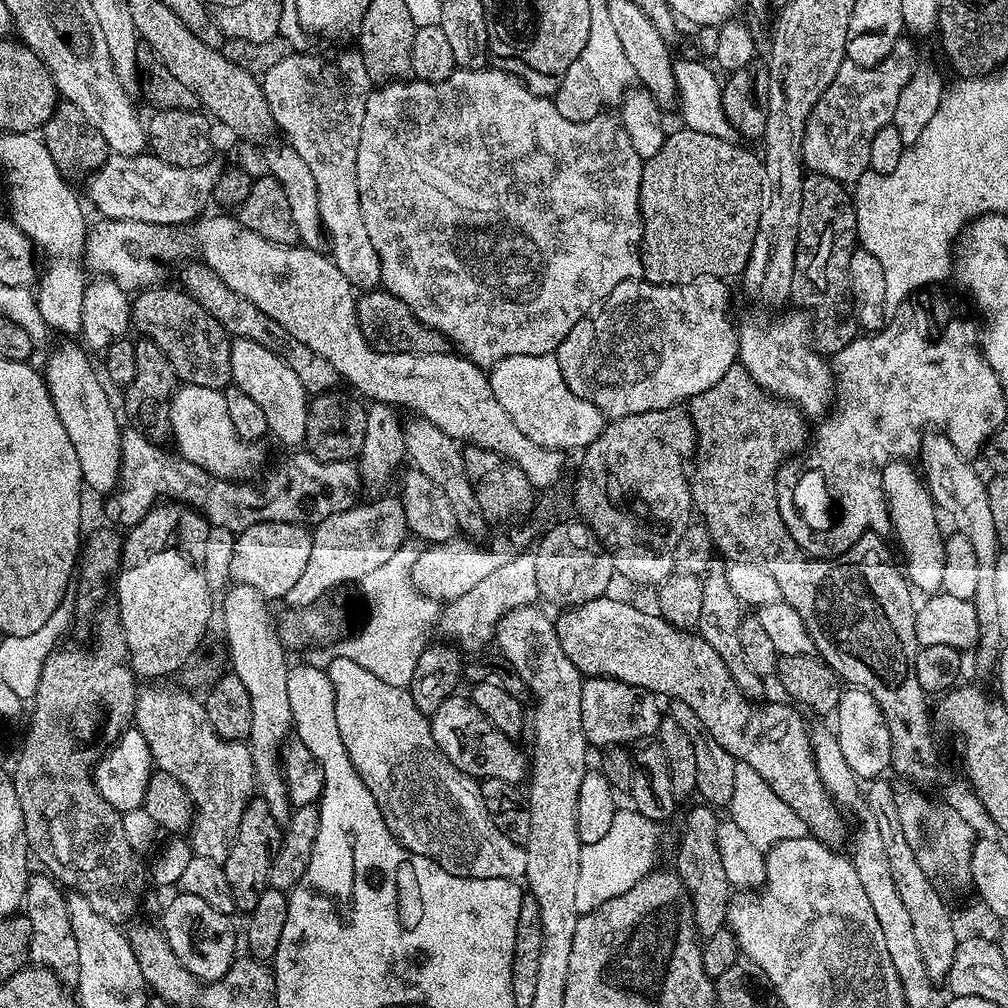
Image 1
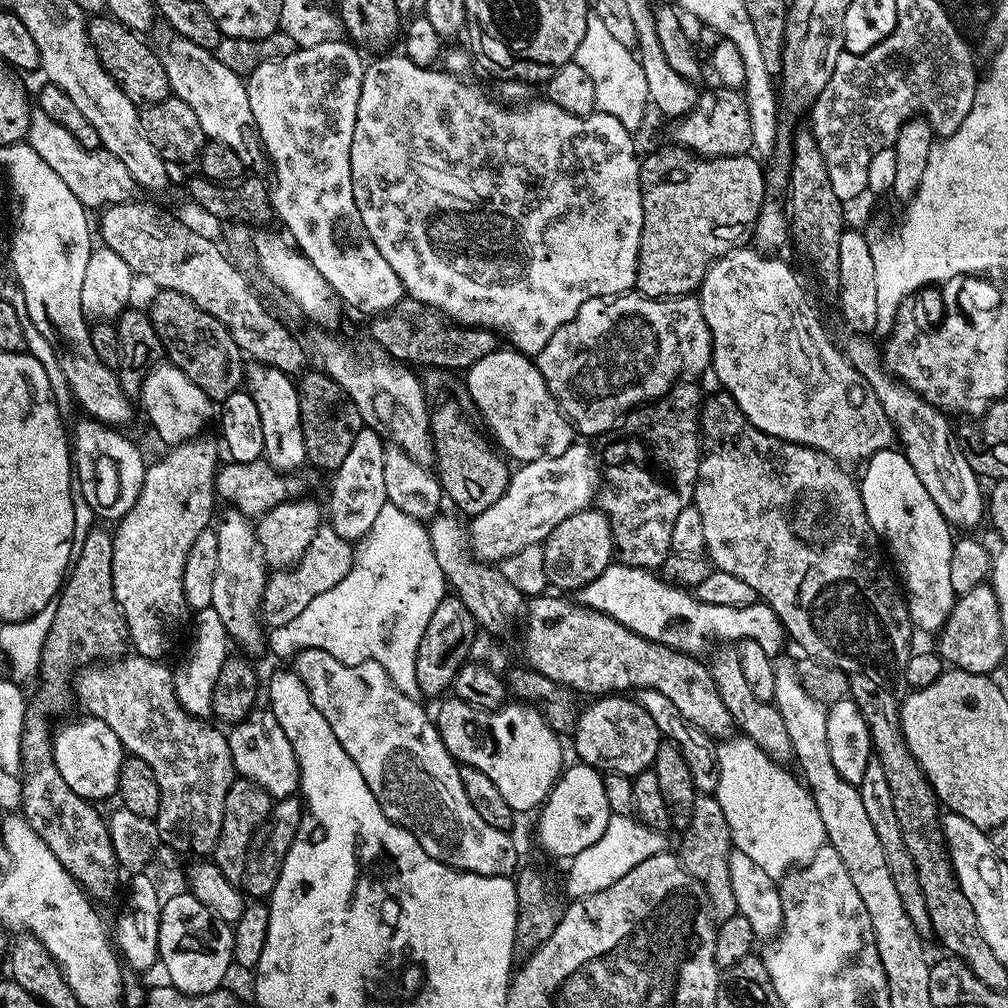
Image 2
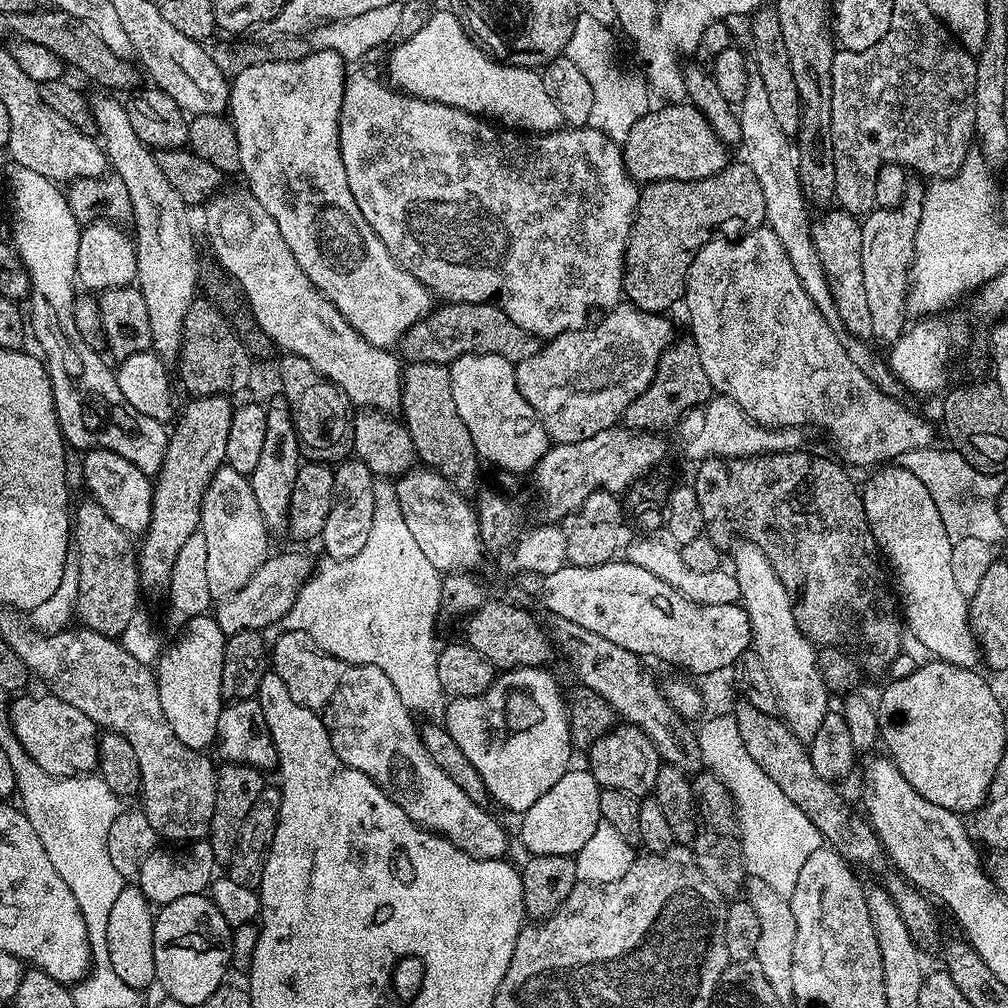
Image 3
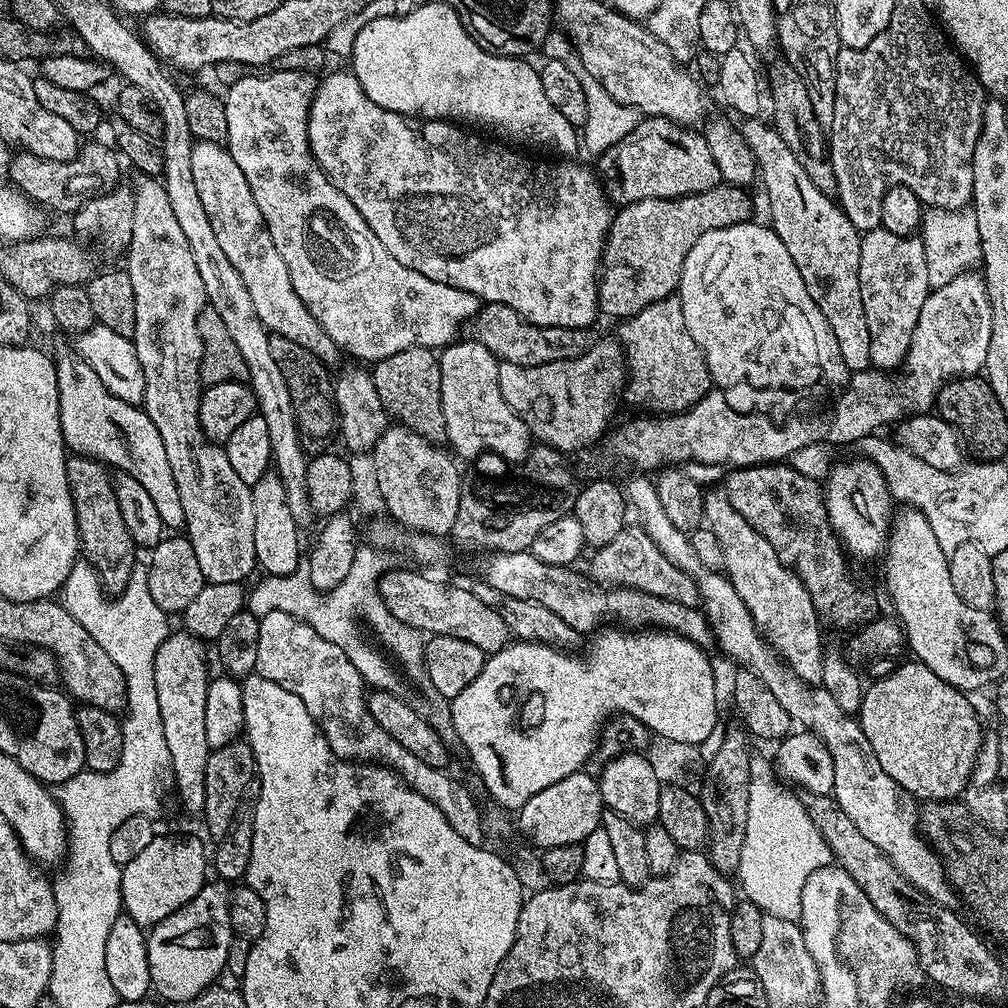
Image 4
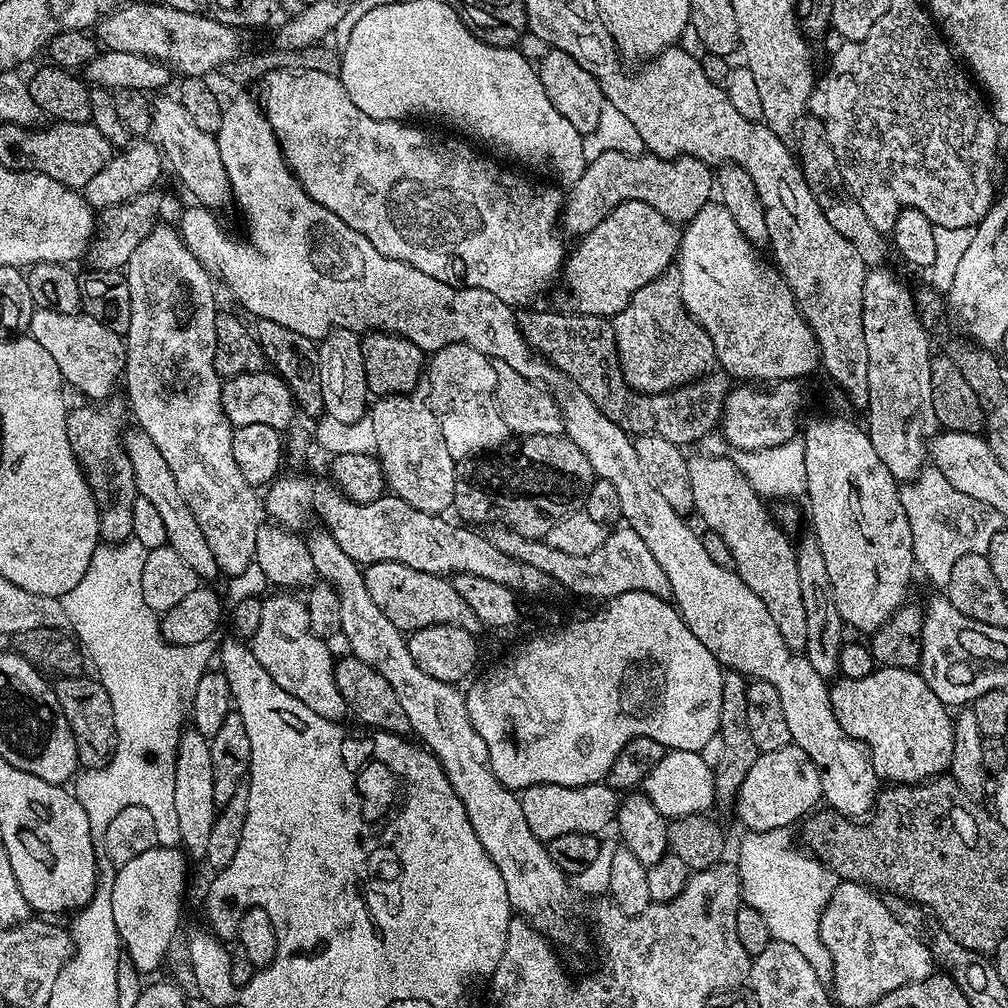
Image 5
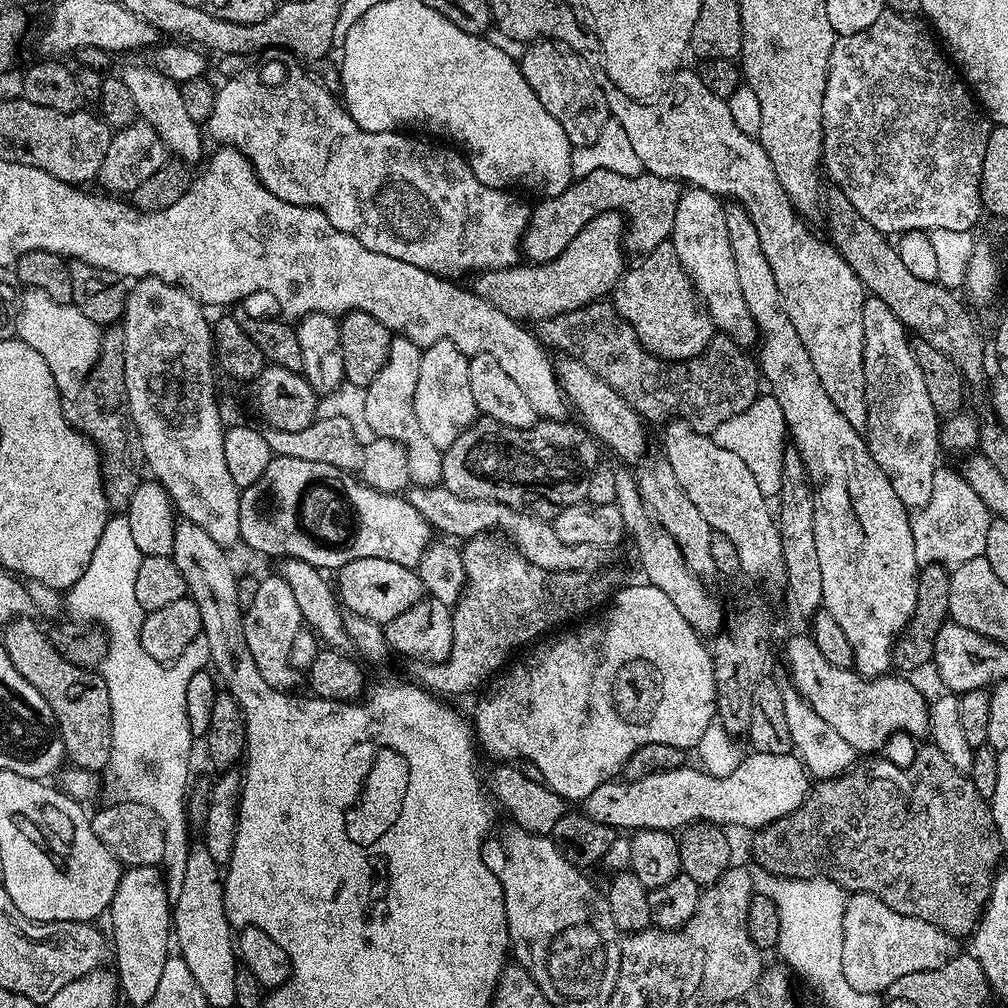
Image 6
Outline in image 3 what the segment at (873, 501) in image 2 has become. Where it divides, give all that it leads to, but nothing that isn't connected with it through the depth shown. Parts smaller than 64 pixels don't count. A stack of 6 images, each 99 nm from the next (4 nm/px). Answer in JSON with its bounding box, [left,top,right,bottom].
[862,466,982,669]

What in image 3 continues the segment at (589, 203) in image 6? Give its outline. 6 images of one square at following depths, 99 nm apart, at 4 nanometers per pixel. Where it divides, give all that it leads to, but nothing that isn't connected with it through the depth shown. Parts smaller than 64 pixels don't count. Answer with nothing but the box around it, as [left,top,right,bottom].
[622,102,730,180]

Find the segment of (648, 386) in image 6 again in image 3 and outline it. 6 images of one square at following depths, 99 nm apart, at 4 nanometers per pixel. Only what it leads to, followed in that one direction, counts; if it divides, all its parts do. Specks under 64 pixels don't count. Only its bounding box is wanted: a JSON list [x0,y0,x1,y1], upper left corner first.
[398,303,542,366]

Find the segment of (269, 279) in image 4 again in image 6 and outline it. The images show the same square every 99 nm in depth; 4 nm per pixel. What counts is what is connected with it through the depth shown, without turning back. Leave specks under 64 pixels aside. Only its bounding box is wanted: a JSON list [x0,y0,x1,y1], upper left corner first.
[122,62,205,166]

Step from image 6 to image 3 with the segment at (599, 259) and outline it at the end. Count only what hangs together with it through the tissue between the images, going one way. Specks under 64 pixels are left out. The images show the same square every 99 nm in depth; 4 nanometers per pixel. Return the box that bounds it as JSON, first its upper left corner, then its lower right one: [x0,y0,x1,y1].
[624,162,766,313]

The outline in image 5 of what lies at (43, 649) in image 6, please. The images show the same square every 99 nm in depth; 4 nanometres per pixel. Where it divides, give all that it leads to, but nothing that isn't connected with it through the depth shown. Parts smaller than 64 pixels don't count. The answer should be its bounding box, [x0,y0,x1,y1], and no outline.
[54,674,118,771]

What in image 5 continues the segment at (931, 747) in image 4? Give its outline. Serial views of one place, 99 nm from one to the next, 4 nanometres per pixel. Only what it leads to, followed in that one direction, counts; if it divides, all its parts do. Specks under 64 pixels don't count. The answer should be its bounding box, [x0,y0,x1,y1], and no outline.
[830,666,954,784]

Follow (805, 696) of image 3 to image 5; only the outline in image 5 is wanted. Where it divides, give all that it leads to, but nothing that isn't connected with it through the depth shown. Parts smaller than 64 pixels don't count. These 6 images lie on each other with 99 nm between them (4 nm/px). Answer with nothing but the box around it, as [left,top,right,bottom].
[688,454,806,650]

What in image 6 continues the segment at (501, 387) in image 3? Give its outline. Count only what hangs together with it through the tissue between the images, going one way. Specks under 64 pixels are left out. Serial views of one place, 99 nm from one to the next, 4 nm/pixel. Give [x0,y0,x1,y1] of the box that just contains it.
[414,342,478,449]

